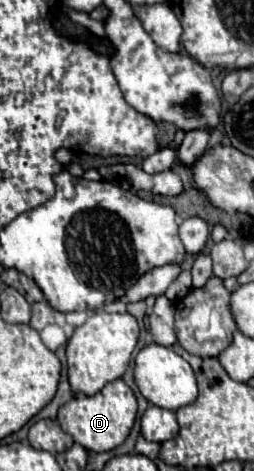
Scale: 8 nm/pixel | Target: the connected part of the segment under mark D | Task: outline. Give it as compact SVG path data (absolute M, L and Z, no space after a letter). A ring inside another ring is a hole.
M115 379L107 383L93 397L77 395L71 401L67 401L59 409L57 423L61 425L61 429L65 429L65 433L69 433L75 439L75 443L83 445L87 451L103 453L103 451L111 451L119 447L125 441L125 437L129 435L135 423L135 417L137 417L137 399L133 391L125 385L125 381Z

